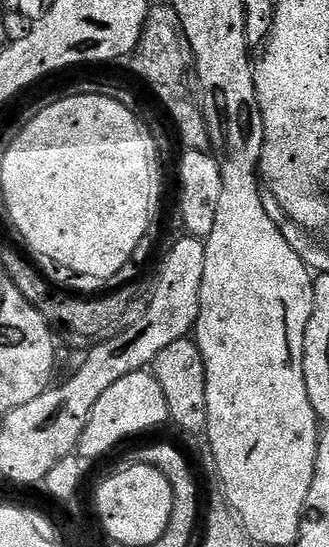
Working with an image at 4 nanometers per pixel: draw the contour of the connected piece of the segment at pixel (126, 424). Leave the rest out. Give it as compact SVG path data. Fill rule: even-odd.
M151 371L126 374L126 378L118 378L98 402L94 402L94 410L90 410L90 418L86 422L86 430L82 430L82 438L78 449L85 461L91 462L104 456L115 444L136 436L139 432L148 432L159 424L167 425L168 407L166 394L162 394L162 386L153 378Z

